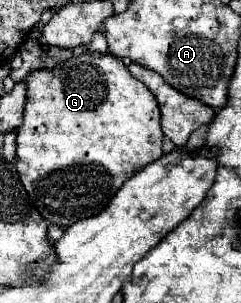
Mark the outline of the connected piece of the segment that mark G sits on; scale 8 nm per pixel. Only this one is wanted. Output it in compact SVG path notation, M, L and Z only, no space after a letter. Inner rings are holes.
M85 52L69 58L63 66L49 72L47 68L27 74L27 102L23 124L17 132L17 170L19 178L31 194L37 210L47 222L61 228L71 226L79 218L97 214L111 202L121 182L135 170L163 156L161 112L155 96L131 76L127 64L113 54Z

